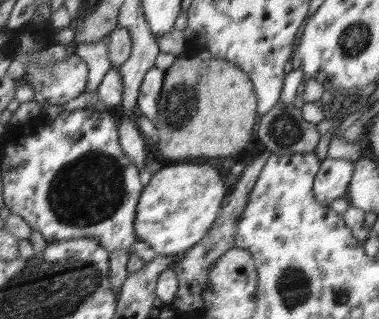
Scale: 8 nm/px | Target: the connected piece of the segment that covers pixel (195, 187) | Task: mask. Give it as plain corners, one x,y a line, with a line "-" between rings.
185,162
161,168
144,186
133,230
158,255
182,255
208,233
225,198
225,184
219,170
206,162

